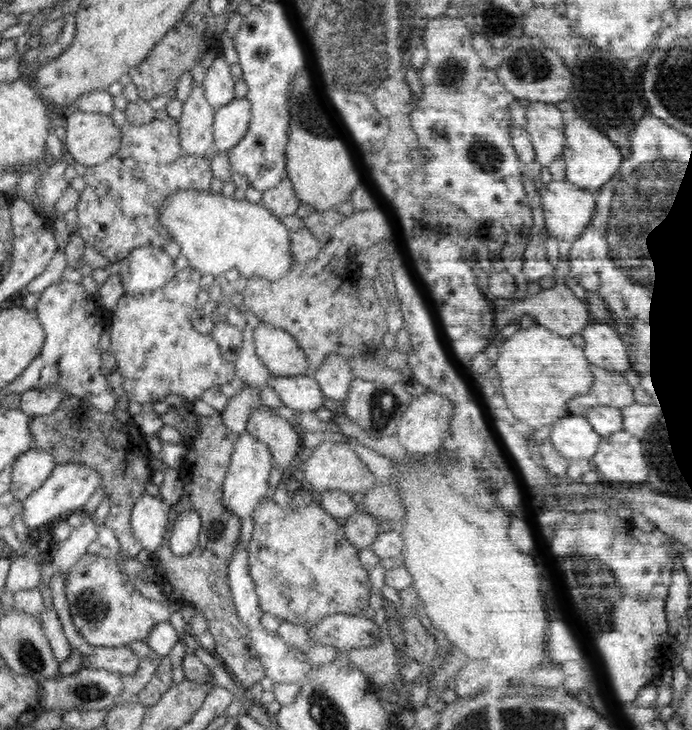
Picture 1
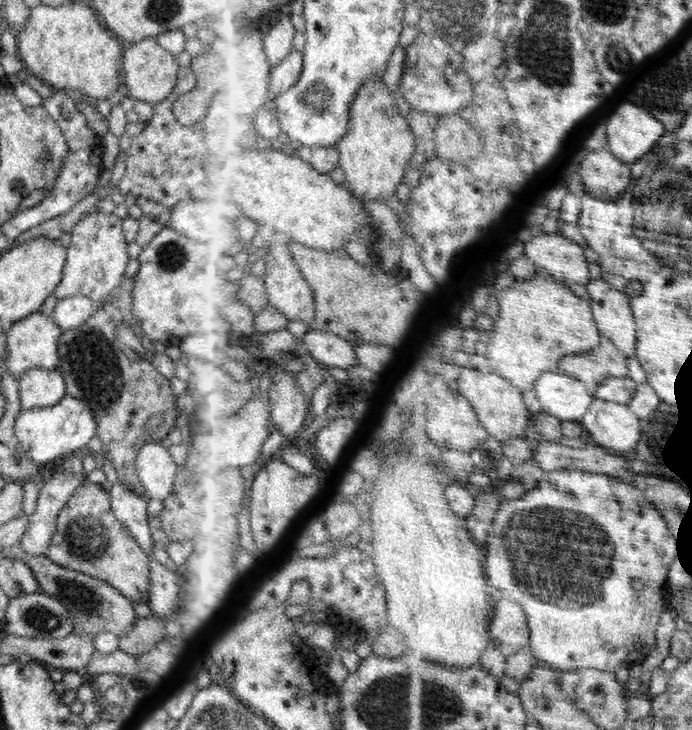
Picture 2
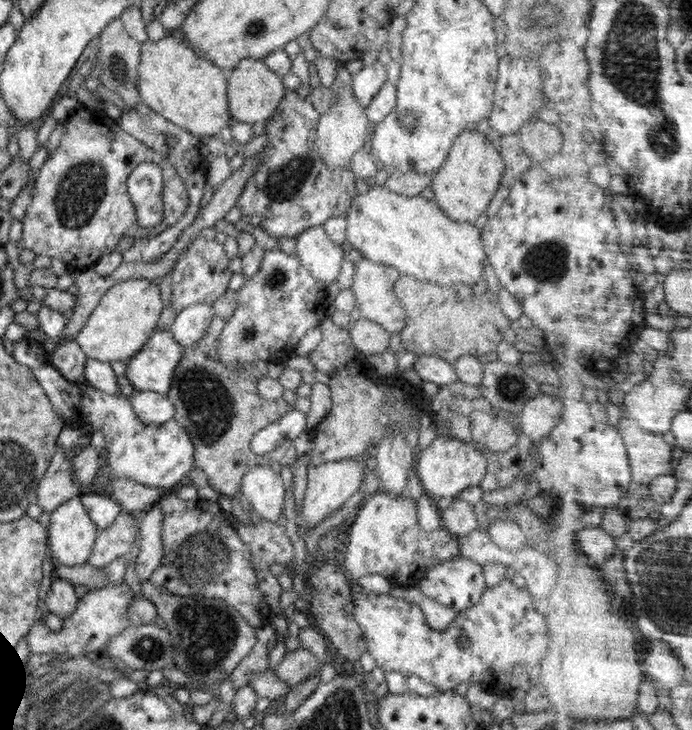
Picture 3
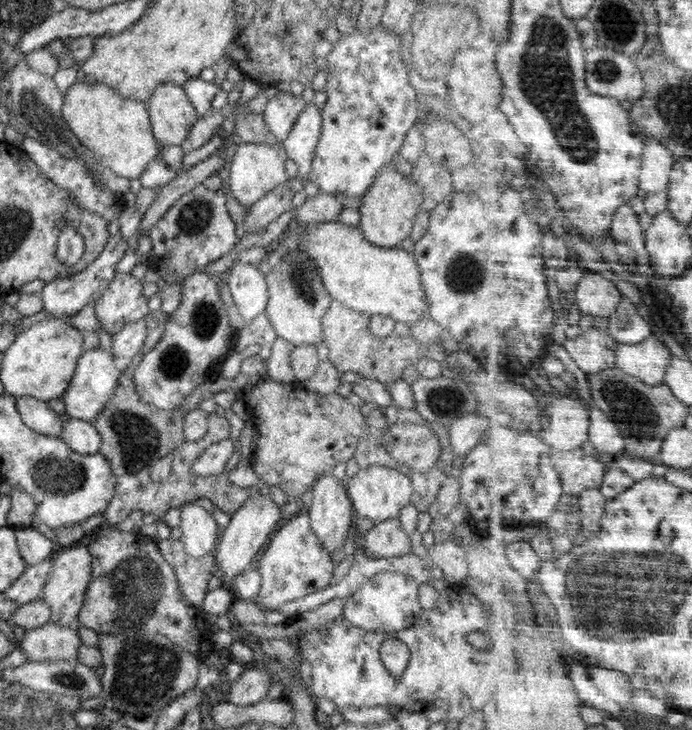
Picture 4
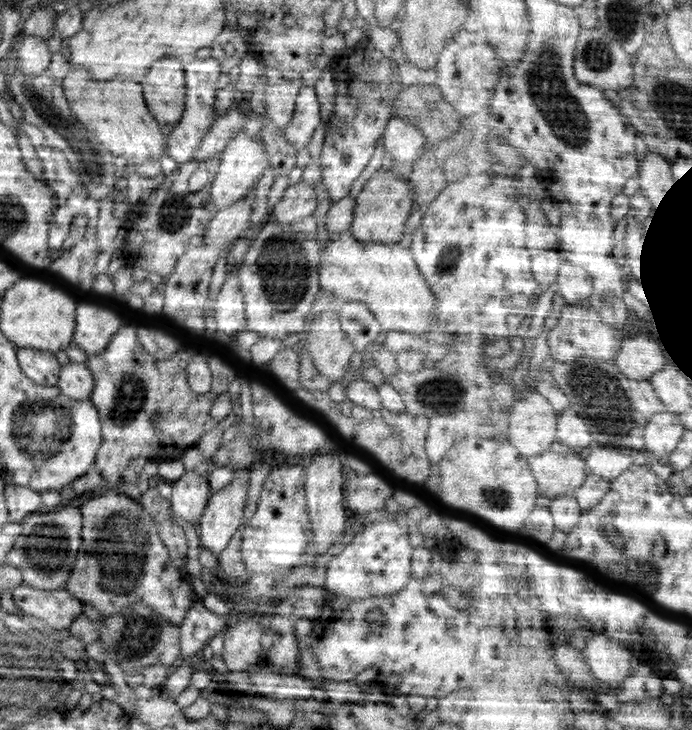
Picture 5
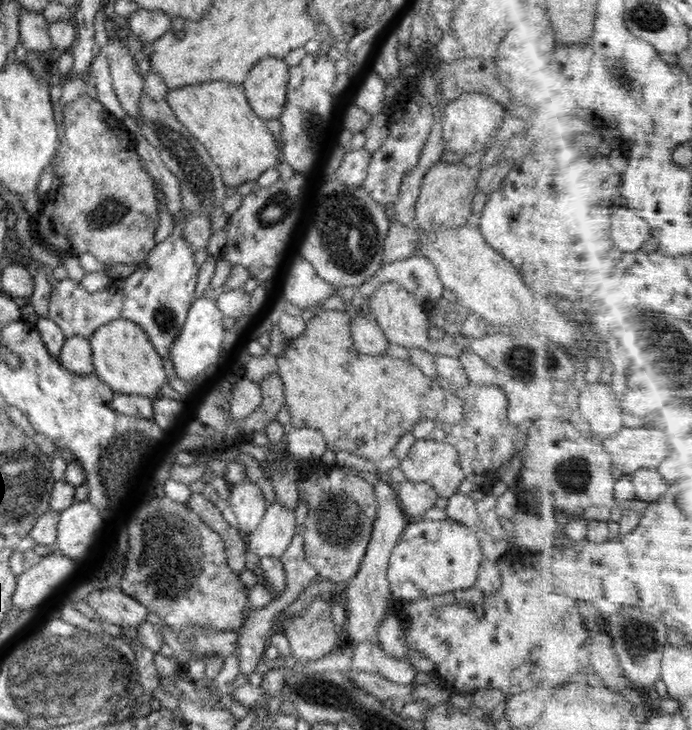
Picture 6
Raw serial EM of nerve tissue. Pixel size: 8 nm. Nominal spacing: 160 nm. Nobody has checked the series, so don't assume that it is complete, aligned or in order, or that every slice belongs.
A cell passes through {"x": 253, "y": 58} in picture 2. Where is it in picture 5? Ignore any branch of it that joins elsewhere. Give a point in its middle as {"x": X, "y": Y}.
{"x": 242, "y": 162}

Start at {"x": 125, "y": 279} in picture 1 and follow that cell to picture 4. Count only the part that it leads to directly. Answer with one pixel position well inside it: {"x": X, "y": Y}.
{"x": 248, "y": 284}

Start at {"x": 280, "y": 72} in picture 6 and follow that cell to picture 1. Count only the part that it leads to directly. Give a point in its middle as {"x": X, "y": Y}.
{"x": 91, "y": 138}

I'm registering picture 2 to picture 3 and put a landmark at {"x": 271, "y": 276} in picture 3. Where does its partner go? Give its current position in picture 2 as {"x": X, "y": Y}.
{"x": 170, "y": 256}

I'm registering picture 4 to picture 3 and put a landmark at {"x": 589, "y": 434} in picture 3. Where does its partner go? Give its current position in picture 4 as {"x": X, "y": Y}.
{"x": 514, "y": 447}

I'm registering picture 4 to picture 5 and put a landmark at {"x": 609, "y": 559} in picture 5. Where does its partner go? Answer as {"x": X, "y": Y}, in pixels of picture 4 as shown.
{"x": 637, "y": 556}

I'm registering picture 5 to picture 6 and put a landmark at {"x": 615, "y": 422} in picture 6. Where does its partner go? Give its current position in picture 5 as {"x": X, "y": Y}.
{"x": 541, "y": 451}

